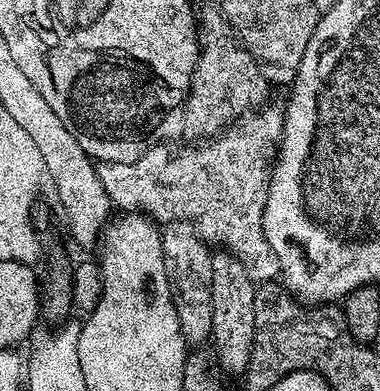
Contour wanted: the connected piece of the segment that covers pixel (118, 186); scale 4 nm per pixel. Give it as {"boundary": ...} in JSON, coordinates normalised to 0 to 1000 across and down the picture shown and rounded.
{"boundary":[[[692,269],[682,286],[674,286],[684,292],[666,289],[661,299],[624,302],[608,322],[571,343],[563,358],[539,361],[534,368],[424,368],[400,373],[371,404],[342,419],[261,417],[253,437],[297,529],[326,542],[366,542],[413,573],[495,570],[537,621],[587,634],[618,655],[653,688],[653,703],[666,721],[705,726],[734,714],[732,655],[721,655],[721,634],[711,634],[711,614],[700,614],[695,591],[695,535],[705,509],[705,458],[747,335],[747,271],[705,269]]]}

